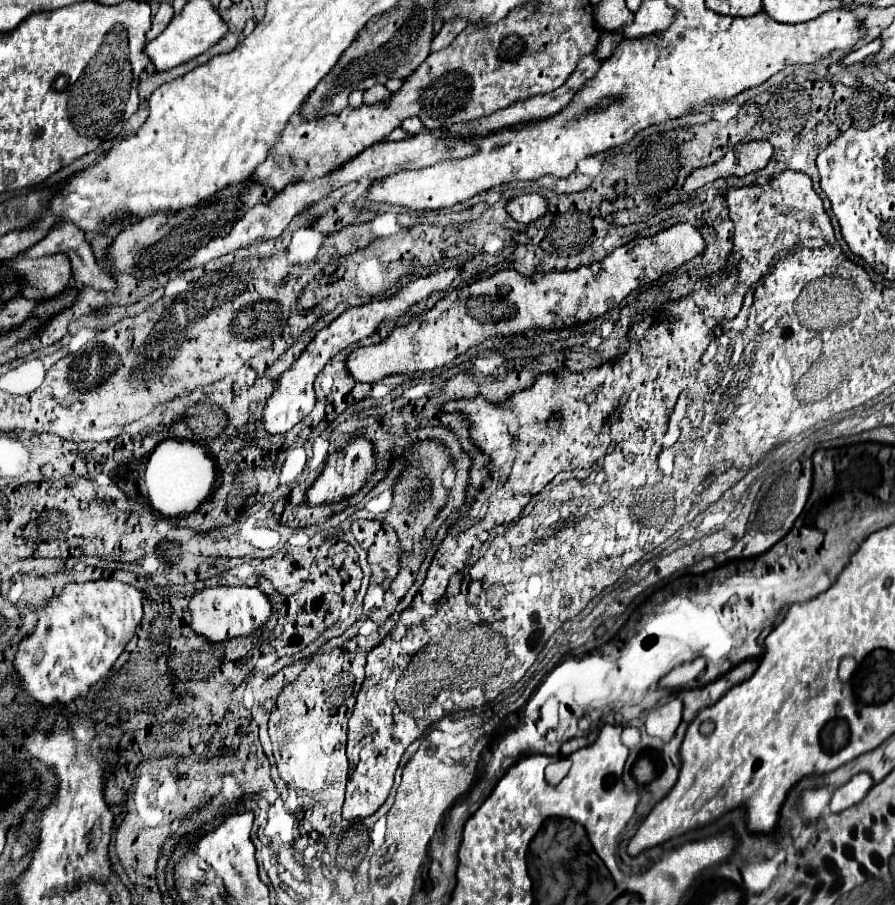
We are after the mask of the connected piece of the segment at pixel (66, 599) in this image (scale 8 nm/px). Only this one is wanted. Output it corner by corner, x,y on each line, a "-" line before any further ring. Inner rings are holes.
94,580
84,584
68,584
64,592
50,600
44,610
38,612
38,624
34,634
24,638
18,646
16,654
16,672
20,676
20,688
26,690
36,702
40,704
54,704
60,700
62,704
70,704
80,694
86,694
92,684
104,678
116,658
124,652
126,644
134,636
136,626
140,624
144,610
142,610
142,592
130,584
118,580

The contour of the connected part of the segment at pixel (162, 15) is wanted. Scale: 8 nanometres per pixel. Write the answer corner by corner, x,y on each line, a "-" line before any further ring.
162,2
160,8
158,8
158,12
156,12
156,16
154,16
154,20
152,20
152,28
146,34
146,40
154,40
160,32
164,32
164,28
170,24
172,16
174,16
172,4
170,2

